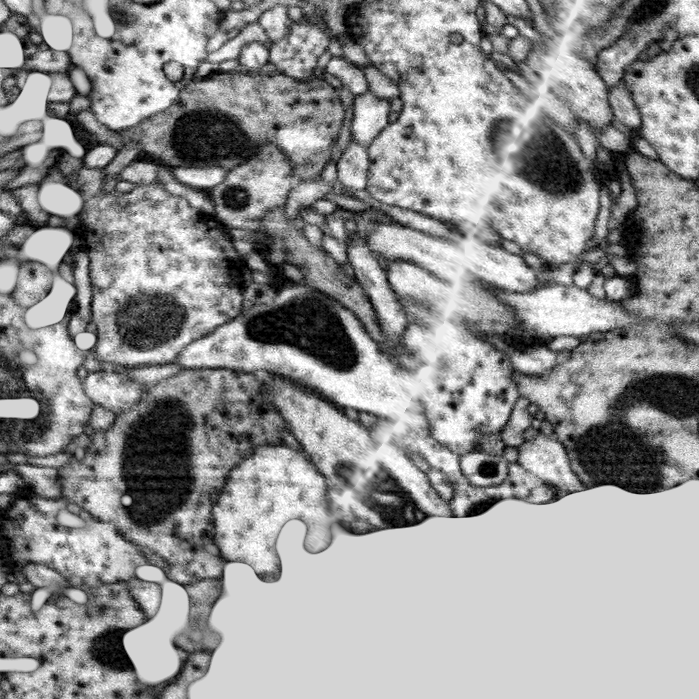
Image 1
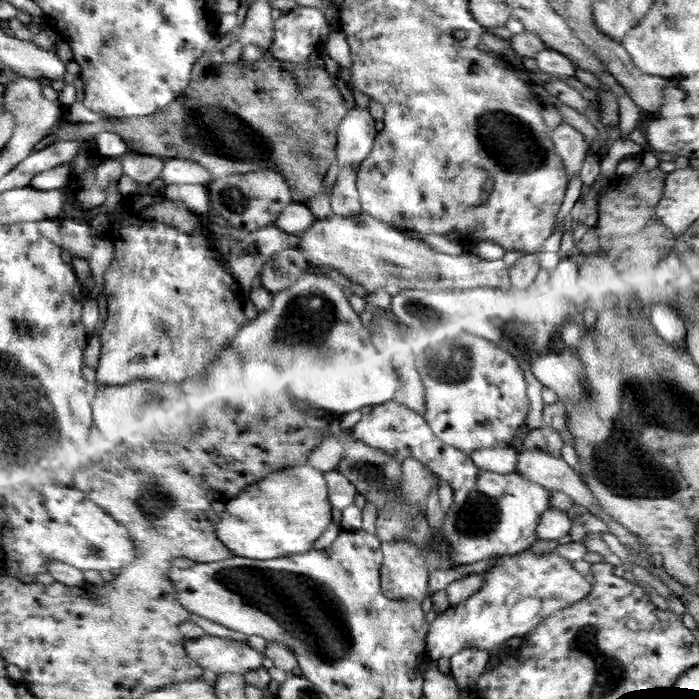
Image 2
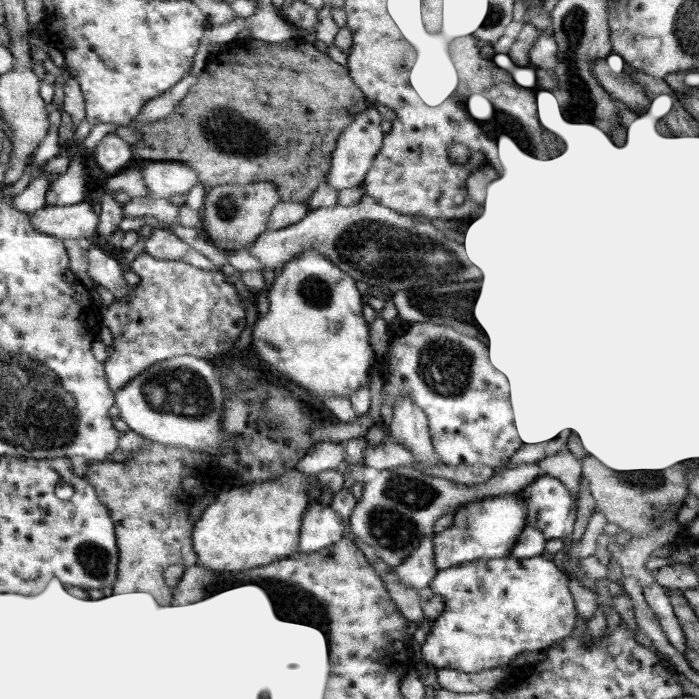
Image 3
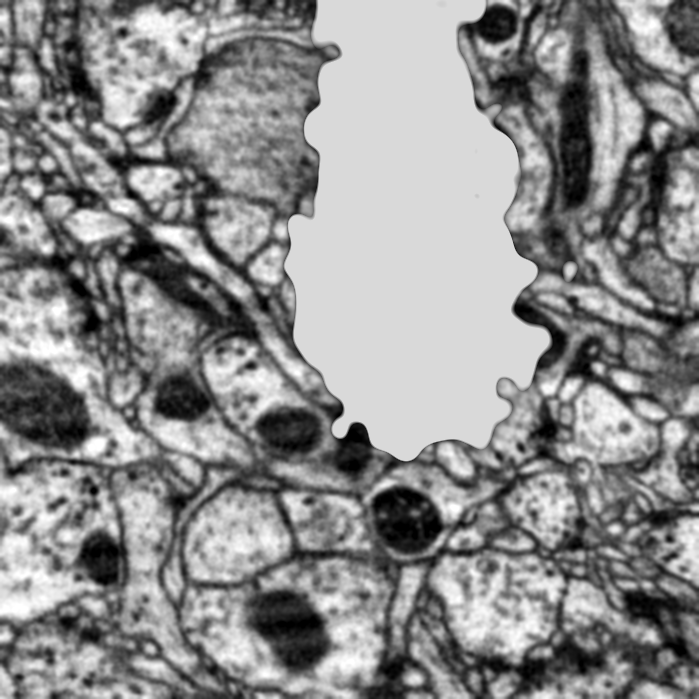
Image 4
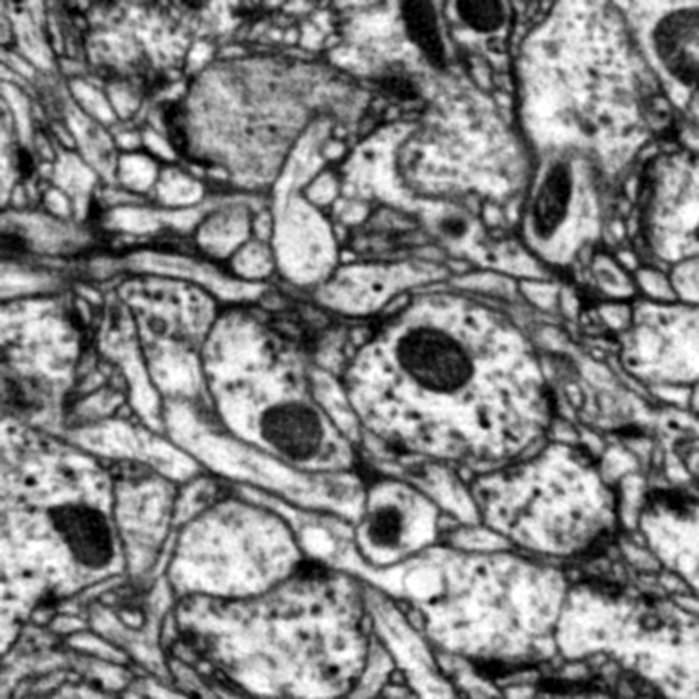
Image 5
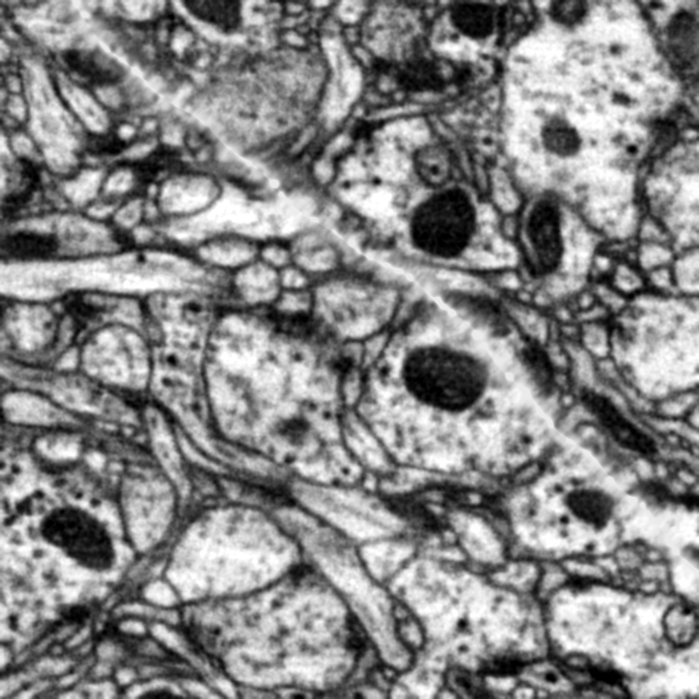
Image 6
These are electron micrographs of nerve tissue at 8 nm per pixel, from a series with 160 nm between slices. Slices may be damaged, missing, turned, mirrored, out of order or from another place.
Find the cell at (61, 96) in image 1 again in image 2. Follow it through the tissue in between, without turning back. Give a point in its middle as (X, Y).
(26, 59)

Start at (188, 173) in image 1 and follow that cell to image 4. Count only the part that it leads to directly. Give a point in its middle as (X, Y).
(151, 182)

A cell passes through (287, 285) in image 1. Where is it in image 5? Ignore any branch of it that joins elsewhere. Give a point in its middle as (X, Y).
(304, 253)

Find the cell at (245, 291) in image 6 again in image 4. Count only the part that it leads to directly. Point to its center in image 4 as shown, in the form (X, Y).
(269, 268)

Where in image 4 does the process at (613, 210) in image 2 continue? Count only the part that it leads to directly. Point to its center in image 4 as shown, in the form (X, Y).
(665, 281)

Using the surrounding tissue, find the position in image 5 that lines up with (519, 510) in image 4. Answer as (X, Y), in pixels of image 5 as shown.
(512, 506)

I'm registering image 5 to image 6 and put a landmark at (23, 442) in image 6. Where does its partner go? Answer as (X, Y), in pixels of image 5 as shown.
(26, 434)

